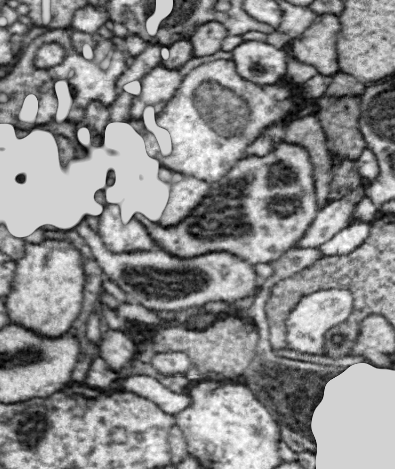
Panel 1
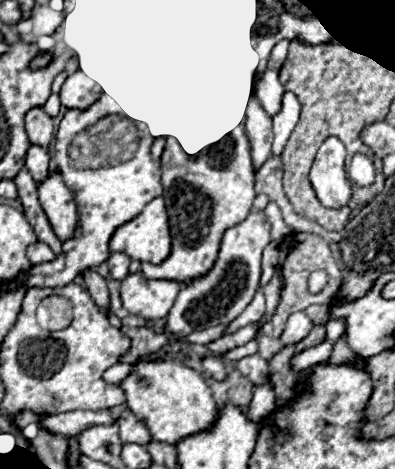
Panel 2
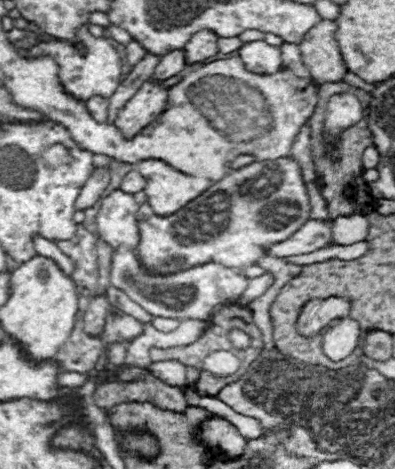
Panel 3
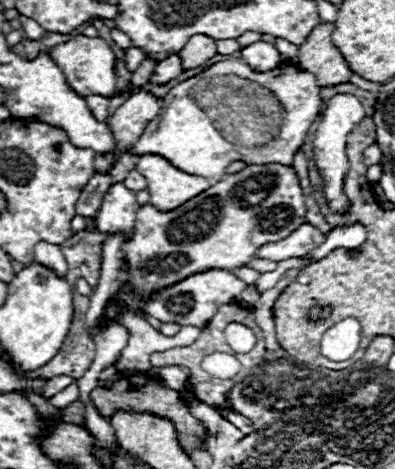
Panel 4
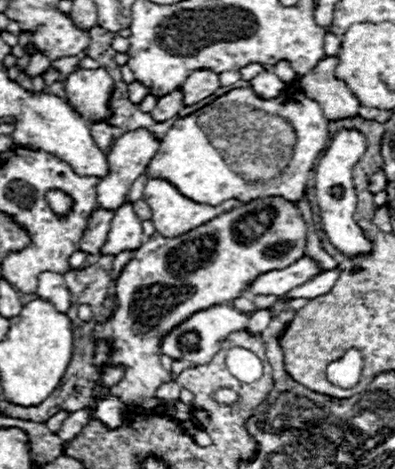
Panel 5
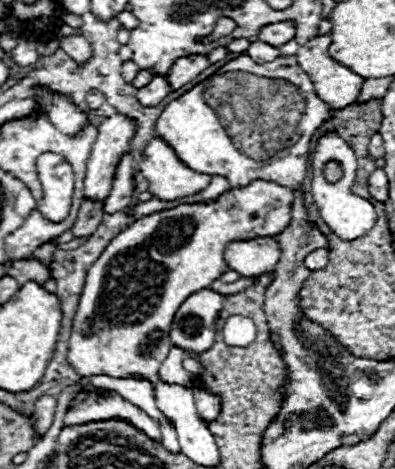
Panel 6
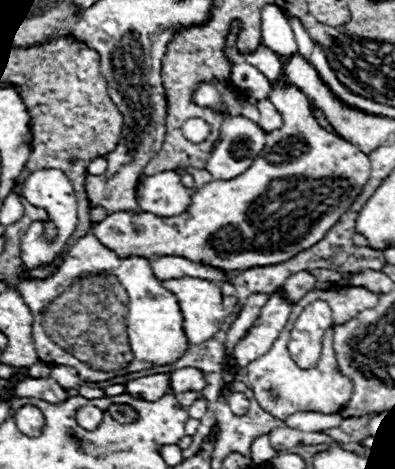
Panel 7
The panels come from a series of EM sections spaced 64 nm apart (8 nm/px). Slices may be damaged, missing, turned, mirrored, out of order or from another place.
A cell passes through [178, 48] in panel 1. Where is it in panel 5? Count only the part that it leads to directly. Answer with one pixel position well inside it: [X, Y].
[169, 105]

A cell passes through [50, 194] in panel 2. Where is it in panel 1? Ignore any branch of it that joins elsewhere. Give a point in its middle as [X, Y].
[159, 85]

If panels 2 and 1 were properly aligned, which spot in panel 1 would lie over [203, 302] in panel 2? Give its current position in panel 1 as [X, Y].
[143, 275]

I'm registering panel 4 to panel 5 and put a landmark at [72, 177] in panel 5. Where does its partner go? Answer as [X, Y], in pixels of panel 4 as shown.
[67, 148]

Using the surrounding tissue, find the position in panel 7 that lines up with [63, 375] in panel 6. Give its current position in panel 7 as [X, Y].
[377, 159]

